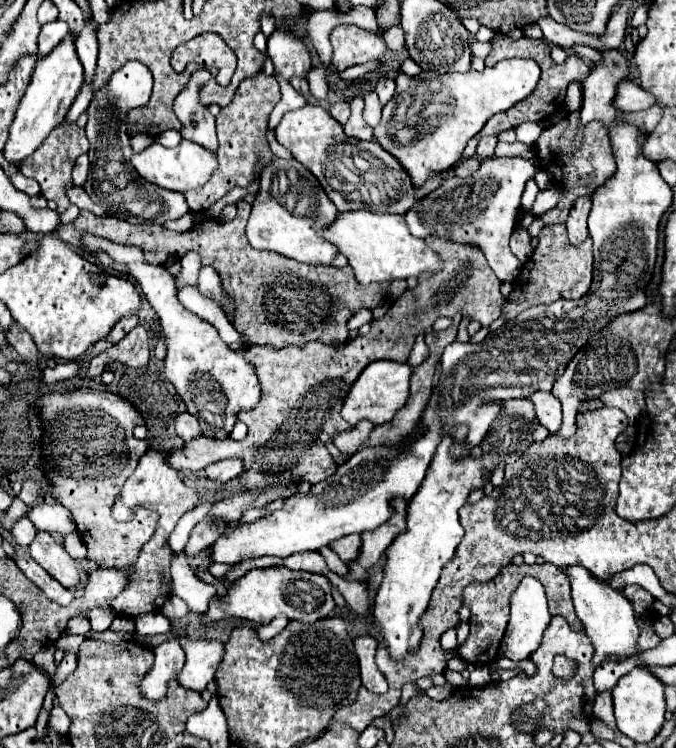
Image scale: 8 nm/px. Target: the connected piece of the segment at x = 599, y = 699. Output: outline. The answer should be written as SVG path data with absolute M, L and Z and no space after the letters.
M611 691L599 692L593 703L593 715L599 720L603 720L605 724L609 724L613 730L617 730Z

